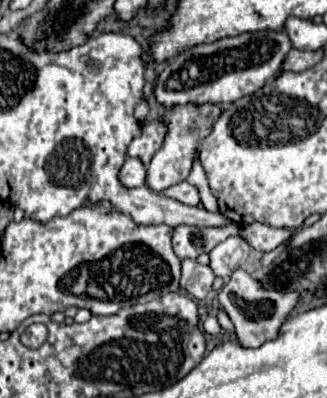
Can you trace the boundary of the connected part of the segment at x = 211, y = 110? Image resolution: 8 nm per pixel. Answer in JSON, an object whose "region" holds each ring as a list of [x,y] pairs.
{"region":[[[204,104],[204,108],[172,108],[172,112],[164,114],[164,120],[168,124],[168,136],[166,136],[160,152],[156,152],[156,156],[152,158],[152,162],[146,168],[146,186],[150,190],[164,192],[166,188],[186,180],[186,176],[192,168],[196,146],[210,132],[210,128],[218,116],[220,116],[220,110],[214,104]]]}

